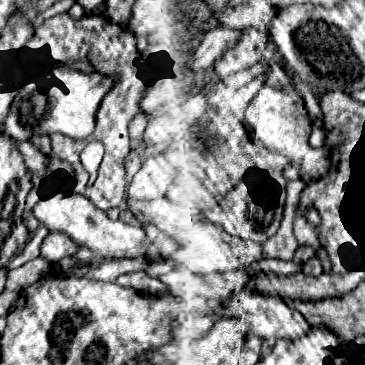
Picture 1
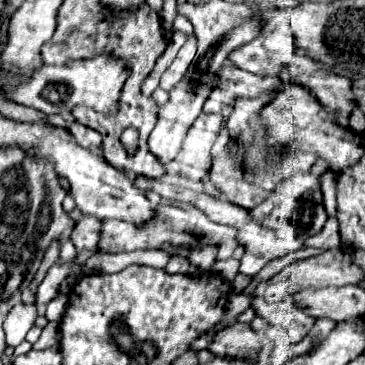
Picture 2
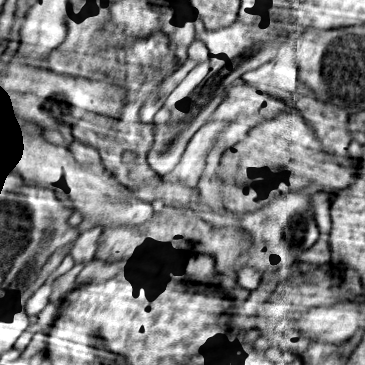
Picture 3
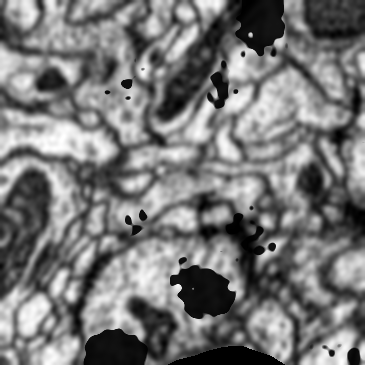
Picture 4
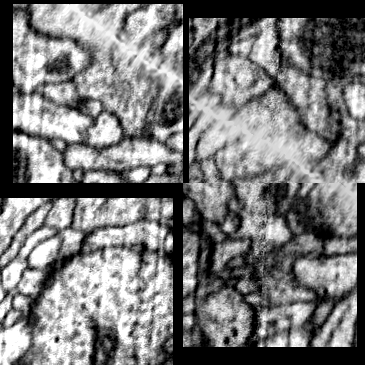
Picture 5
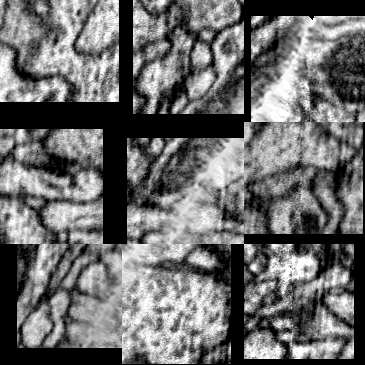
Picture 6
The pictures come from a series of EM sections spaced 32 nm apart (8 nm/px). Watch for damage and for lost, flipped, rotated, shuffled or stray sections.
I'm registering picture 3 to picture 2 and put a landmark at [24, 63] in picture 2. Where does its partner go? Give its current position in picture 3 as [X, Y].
[31, 69]

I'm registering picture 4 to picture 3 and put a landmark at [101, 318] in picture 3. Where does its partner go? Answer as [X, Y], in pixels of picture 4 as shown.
[133, 282]

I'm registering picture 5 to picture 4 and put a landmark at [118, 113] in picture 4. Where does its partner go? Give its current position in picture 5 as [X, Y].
[124, 108]

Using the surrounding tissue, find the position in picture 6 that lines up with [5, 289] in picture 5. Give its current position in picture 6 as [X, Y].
[54, 319]

